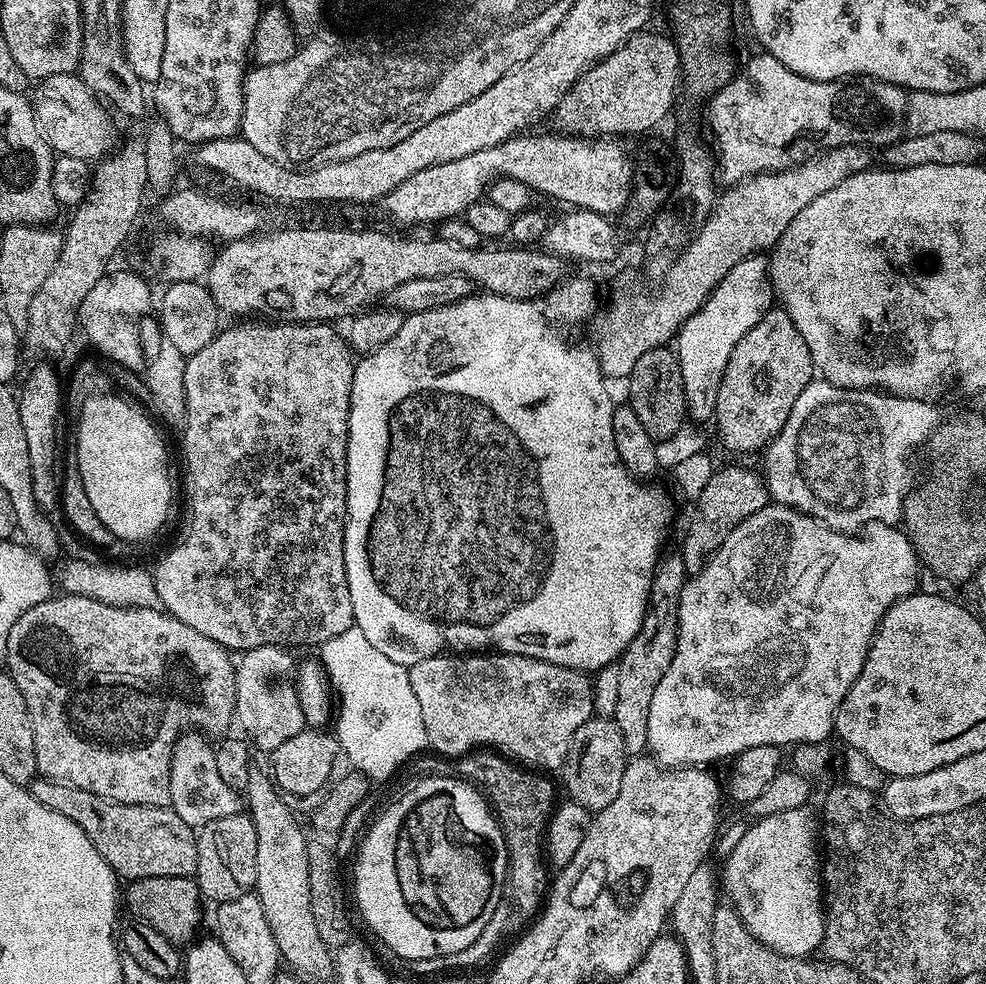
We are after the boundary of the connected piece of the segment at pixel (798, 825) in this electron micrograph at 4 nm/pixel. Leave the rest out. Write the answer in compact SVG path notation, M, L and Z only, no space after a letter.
M805 806L803 808L799 808L798 810L782 810L782 814L770 814L769 816L762 816L759 817L755 822L752 822L752 825L749 826L748 829L745 830L744 833L741 834L740 836L740 841L737 842L736 845L733 846L732 848L732 853L729 854L728 856L728 861L725 862L724 864L724 884L722 880L722 888L724 891L724 888L726 891L728 891L728 896L730 899L730 904L731 907L735 908L736 913L739 914L739 916L742 918L742 922L744 925L747 926L747 928L750 930L750 934L754 934L754 938L758 938L761 940L762 943L764 943L766 946L770 946L774 951L776 952L781 952L782 954L786 954L787 956L802 956L805 958L811 957L813 955L812 952L821 947L824 942L824 901L822 899L822 860L821 857L818 855L818 820L816 817L816 820L814 817L812 817L812 812L811 812L811 807Z

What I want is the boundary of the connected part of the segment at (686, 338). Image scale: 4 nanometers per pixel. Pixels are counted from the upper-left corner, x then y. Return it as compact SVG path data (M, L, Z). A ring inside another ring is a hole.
M757 254L742 258L742 262L738 262L738 266L734 266L734 270L730 270L730 274L718 282L704 305L684 320L674 337L674 353L681 368L689 417L696 412L700 412L700 422L708 422L715 417L718 386L734 346L742 342L744 335L773 304L770 260L767 255Z

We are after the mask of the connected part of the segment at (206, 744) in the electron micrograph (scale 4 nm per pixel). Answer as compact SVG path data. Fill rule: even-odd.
M185 731L176 739L176 745L170 758L170 807L173 812L194 830L205 828L210 822L227 815L239 813L242 808L241 793L235 792L218 774L218 762L213 741L208 741L200 732Z

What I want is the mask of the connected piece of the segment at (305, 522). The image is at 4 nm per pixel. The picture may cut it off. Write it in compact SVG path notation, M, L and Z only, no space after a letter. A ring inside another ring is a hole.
M236 322L236 323L240 323L240 324L236 324L236 325L234 325L234 326L233 326L233 328L228 328L228 327L225 327L225 328L224 328L224 329L223 329L223 330L221 330L221 331L219 331L219 332L217 332L217 334L216 334L216 337L215 337L215 338L214 338L214 339L212 339L212 341L211 341L211 342L210 342L210 346L202 346L202 350L198 350L198 354L194 354L194 355L193 355L193 356L189 356L189 357L187 357L187 359L186 359L186 370L185 370L185 371L184 371L184 377L185 377L185 378L186 378L186 414L185 414L185 415L184 415L184 423L183 423L183 425L182 425L182 431L184 431L184 437L182 437L182 438L181 438L181 440L180 440L180 452L181 452L181 454L182 454L182 455L184 455L184 496L185 496L185 498L186 498L186 499L188 499L188 533L186 533L186 534L185 534L185 536L184 536L184 540L180 540L180 541L178 541L178 542L177 542L177 544L176 544L176 545L174 545L174 546L173 546L173 548L172 548L172 549L170 549L170 550L169 550L169 552L168 552L168 553L166 553L166 554L165 554L165 556L164 556L164 557L162 557L162 558L161 558L161 560L160 560L160 561L158 561L158 562L157 562L157 564L156 564L156 568L155 568L155 567L154 567L154 577L155 577L155 581L156 581L156 588L157 588L157 598L158 598L158 600L159 600L159 603L160 603L160 604L161 604L161 605L162 605L162 608L163 608L163 611L166 611L166 612L169 612L169 613L170 613L170 614L171 614L171 616L173 616L173 617L174 617L174 618L178 618L178 622L186 622L186 626L190 626L190 627L192 627L192 629L194 629L194 630L198 630L198 634L206 634L206 638L214 638L214 642L218 642L218 643L219 643L219 644L220 644L220 645L222 645L222 646L223 646L223 648L226 648L226 649L229 649L229 650L231 650L231 651L232 651L232 652L233 652L233 653L236 653L236 654L243 654L243 653L246 653L246 652L249 652L249 651L250 651L250 650L254 650L254 649L255 649L255 648L257 648L257 647L258 647L258 646L270 646L270 645L271 645L271 644L278 644L278 645L281 645L281 646L287 646L287 647L288 647L288 648L289 648L289 649L292 649L292 650L297 650L297 649L296 649L296 648L308 648L308 647L310 647L310 646L311 646L311 644L316 644L316 645L315 645L315 646L322 646L322 645L324 645L324 643L325 643L325 642L327 642L327 641L328 641L328 640L329 640L329 639L330 639L330 638L338 638L338 634L346 634L346 630L350 630L350 629L351 629L351 628L353 628L353 626L354 626L354 602L350 602L350 586L349 586L349 585L348 585L348 579L347 579L347 578L346 578L346 562L345 562L345 561L344 561L344 520L345 520L345 519L346 519L346 517L348 517L348 419L349 419L349 418L350 418L350 394L351 394L351 393L352 393L352 370L353 370L353 367L354 367L354 353L353 353L353 351L352 351L352 349L351 349L351 348L349 348L349 346L348 346L348 342L347 342L347 339L345 339L345 337L344 337L344 336L343 336L343 335L341 335L341 333L340 333L340 336L339 336L339 334L338 334L338 333L336 333L336 332L335 332L335 330L334 330L334 329L332 329L332 328L335 328L335 327L333 327L333 325L332 325L332 324L331 324L331 323L328 323L328 322L268 322L268 323L272 323L272 324L244 324L244 323L248 323L248 322Z

